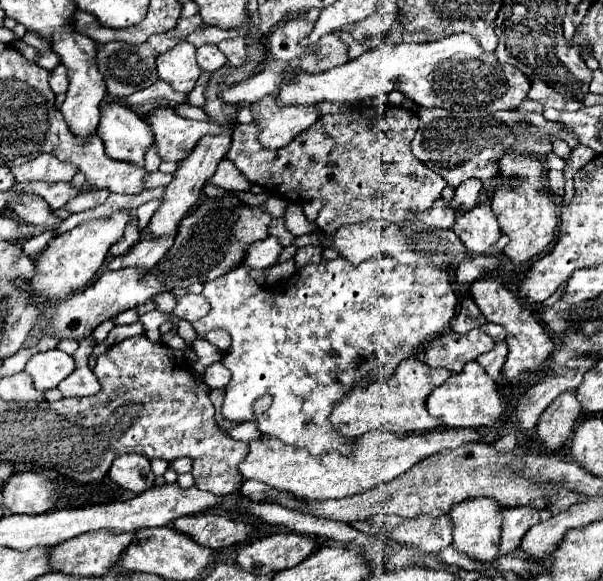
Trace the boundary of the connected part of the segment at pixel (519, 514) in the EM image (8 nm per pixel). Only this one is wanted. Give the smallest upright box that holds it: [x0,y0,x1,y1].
[499,506,539,556]

